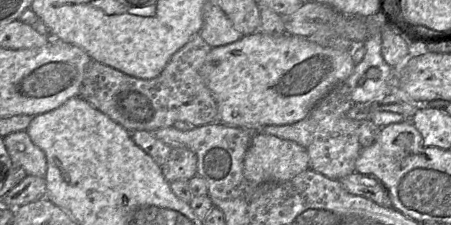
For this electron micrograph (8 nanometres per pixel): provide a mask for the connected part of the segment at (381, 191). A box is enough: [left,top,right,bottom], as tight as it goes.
[339,171,392,207]

